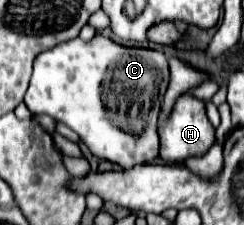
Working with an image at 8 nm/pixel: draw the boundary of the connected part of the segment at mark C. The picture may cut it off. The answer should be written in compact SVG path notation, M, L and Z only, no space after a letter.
M95 35L91 41L75 37L63 45L55 45L55 49L39 53L33 63L33 75L25 93L25 105L33 115L45 113L55 121L71 127L95 157L117 163L121 169L129 169L131 165L157 159L159 143L155 143L155 127L161 97L167 91L167 85L169 63L163 51L125 47L103 35Z

